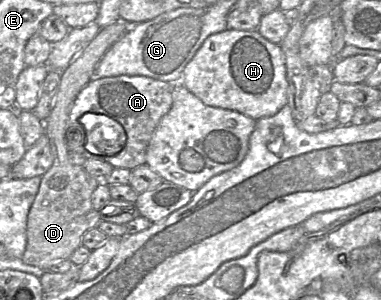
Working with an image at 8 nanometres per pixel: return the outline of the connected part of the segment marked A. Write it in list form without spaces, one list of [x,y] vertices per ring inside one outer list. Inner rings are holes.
[[[121,75],[93,78],[77,95],[69,112],[66,129],[69,151],[79,153],[86,159],[107,162],[114,168],[133,170],[145,164],[150,139],[162,118],[172,107],[173,85],[146,76]],[[88,112],[106,115],[123,126],[127,141],[121,152],[113,156],[98,156],[86,150],[84,147],[86,132],[79,118]]]

